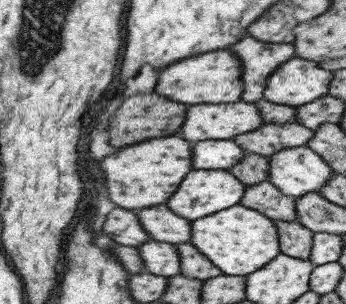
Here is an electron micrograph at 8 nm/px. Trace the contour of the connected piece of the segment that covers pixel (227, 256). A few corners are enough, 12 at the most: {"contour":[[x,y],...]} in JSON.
{"contour":[[239,204],[192,220],[188,243],[225,275],[280,253],[275,221]]}

